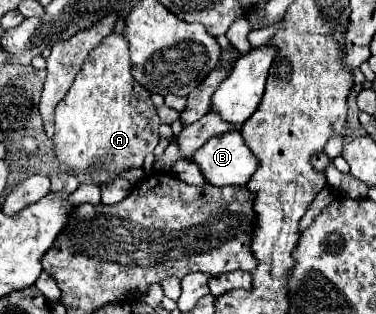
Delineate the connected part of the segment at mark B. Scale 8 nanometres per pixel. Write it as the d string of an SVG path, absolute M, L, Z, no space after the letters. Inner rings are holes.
M239 131L211 137L193 153L193 161L199 165L203 177L215 187L243 187L259 167L257 157L251 155Z

